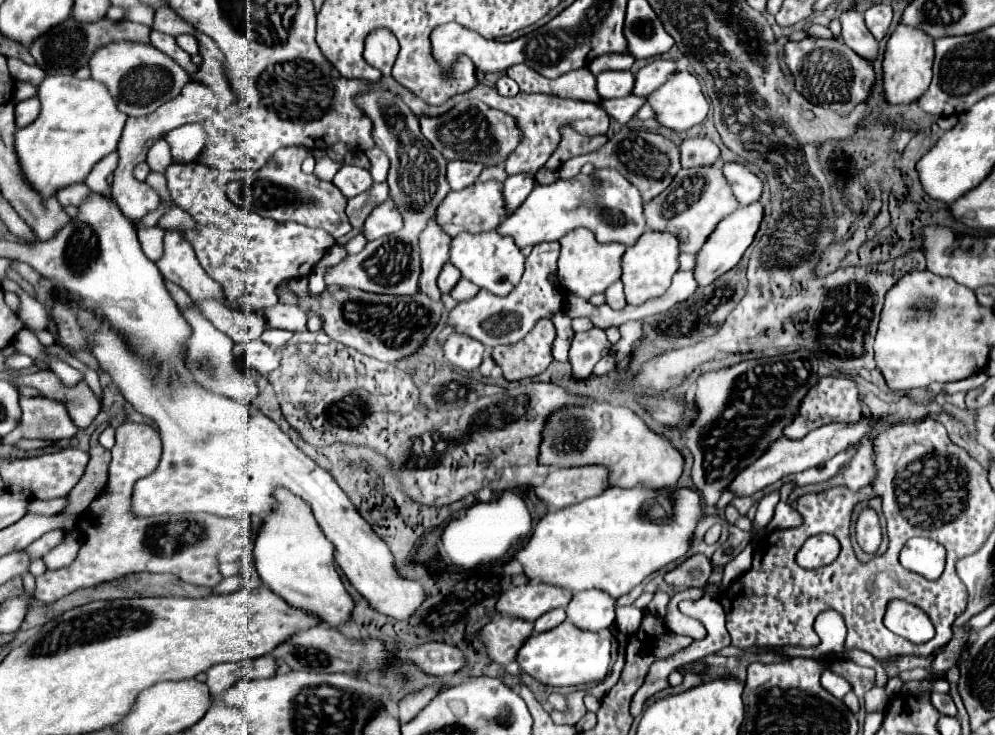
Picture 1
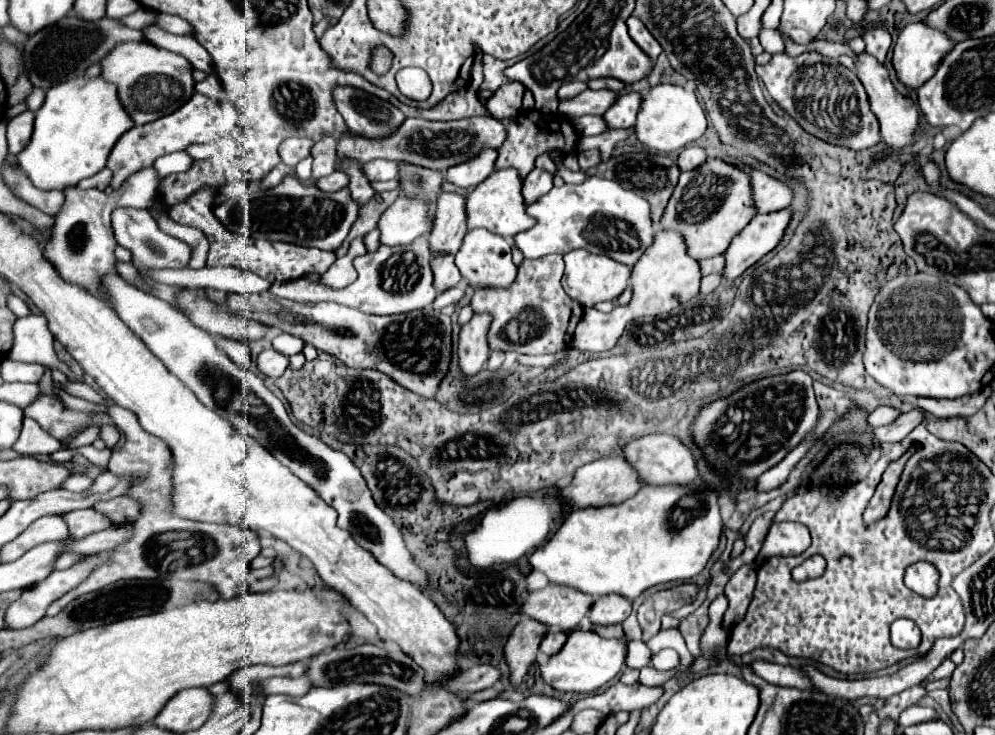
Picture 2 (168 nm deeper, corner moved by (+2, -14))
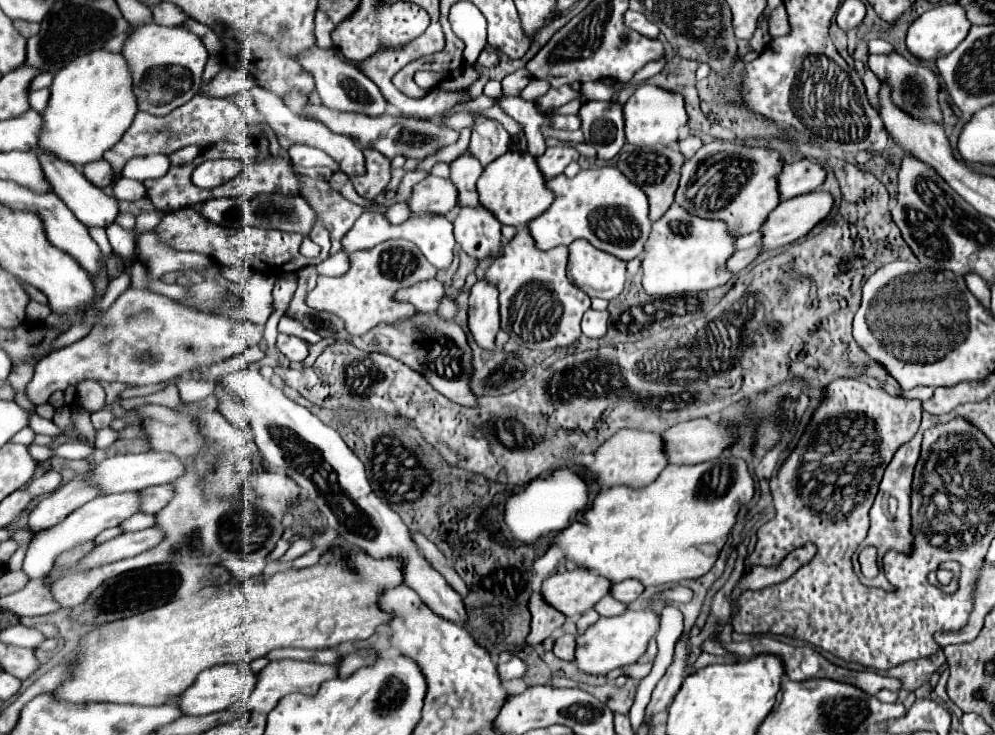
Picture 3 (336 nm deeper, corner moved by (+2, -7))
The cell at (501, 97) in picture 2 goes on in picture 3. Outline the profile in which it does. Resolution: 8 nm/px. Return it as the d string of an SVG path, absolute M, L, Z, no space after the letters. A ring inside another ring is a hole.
M455 113L455 115L451 115L451 117L439 119L439 123L445 125L445 127L449 127L449 129L461 131L463 127L471 127L471 125L473 125L473 115L469 115L469 113Z

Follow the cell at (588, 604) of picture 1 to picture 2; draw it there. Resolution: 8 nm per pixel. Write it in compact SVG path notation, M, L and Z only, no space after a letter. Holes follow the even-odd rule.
M601 596L591 604L587 618L591 620L593 626L611 626L617 622L623 622L629 614L631 614L631 600L623 600L623 596Z

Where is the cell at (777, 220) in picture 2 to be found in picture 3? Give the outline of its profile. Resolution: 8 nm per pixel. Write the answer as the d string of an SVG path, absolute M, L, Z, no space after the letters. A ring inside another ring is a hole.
M811 191L787 201L781 201L767 225L763 225L763 247L777 249L789 245L801 237L807 237L809 231L825 221L833 209L833 195L827 191Z

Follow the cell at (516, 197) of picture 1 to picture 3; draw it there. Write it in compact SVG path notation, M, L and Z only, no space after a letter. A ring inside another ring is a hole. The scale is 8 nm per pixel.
M547 147L547 151L537 159L539 163L539 169L543 171L545 179L551 179L559 173L563 173L563 169L571 163L571 161L577 161L579 159L579 151L575 147Z

